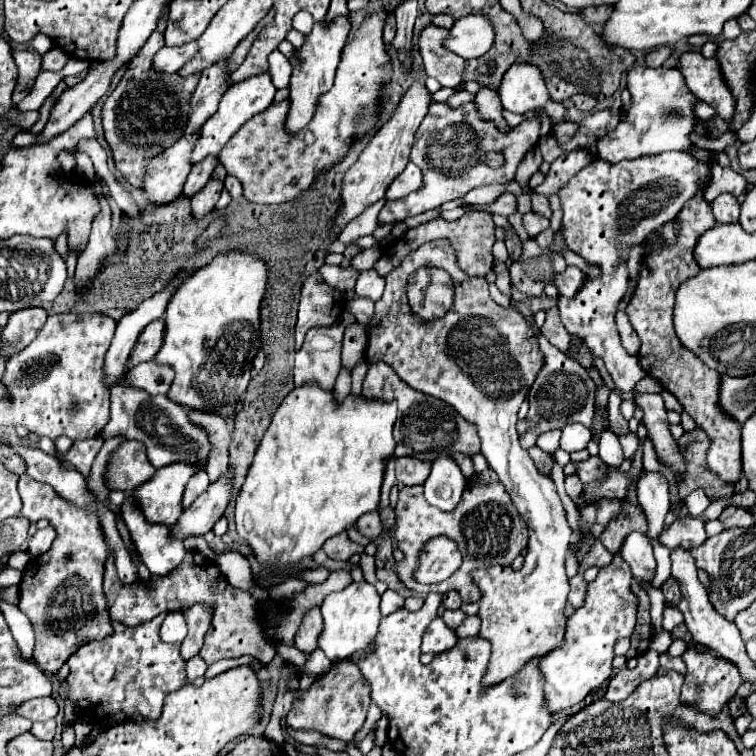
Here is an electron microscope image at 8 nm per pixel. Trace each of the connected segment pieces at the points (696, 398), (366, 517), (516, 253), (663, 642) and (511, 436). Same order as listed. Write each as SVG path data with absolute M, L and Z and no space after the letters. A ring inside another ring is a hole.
M704 188L698 190L690 202L678 212L678 216L672 220L676 228L676 244L666 246L660 242L660 230L646 236L644 244L652 244L652 250L644 254L640 262L640 274L638 284L634 290L634 296L630 298L626 306L626 314L630 318L632 328L638 332L642 346L638 352L640 366L644 372L652 378L656 378L664 390L672 392L678 402L684 406L684 410L694 418L698 428L706 432L710 438L710 448L706 454L708 470L716 474L720 480L736 484L742 478L742 462L740 462L740 424L734 418L728 418L730 414L722 412L718 394L720 394L720 374L716 370L710 370L696 354L690 354L674 334L672 326L672 310L674 310L674 294L678 286L688 280L690 276L696 276L702 268L694 262L694 246L698 238L710 230L716 220L712 216L712 206L704 200Z
M376 510L362 514L362 516L358 518L356 526L358 526L358 532L360 532L362 536L366 536L368 540L376 540L376 538L382 534L382 530L384 530L382 520L380 520L380 516L378 516Z
M506 234L506 248L508 248L508 254L510 254L510 260L512 262L518 262L520 256L522 256L522 242L516 234Z
M663 629L662 632L654 635L650 642L649 649L654 650L659 654L662 654L668 651L668 648L671 645L671 643L671 633Z
M432 240L424 246L420 246L416 252L412 252L402 266L398 266L390 276L386 276L386 288L376 302L374 318L368 326L368 348L366 348L366 362L386 362L394 368L394 372L414 390L420 390L424 394L436 396L450 404L466 422L474 424L478 428L478 436L482 442L482 456L488 460L490 468L498 474L500 482L506 486L514 506L518 508L520 516L524 518L530 542L528 542L528 554L524 560L524 566L520 572L512 570L510 566L492 566L484 570L476 570L472 574L472 580L482 590L482 600L478 616L482 618L480 636L492 642L492 656L488 664L488 674L484 678L486 686L492 686L512 674L516 674L530 658L534 656L546 656L550 650L560 646L564 638L564 626L566 626L566 594L568 594L568 576L566 576L566 552L570 548L572 540L572 528L568 526L564 506L560 502L560 496L556 492L554 482L550 476L542 476L528 452L520 446L518 434L516 434L516 414L520 404L524 402L530 386L534 384L534 378L538 376L544 354L540 346L536 344L538 336L530 328L528 320L512 306L500 306L496 304L488 294L488 282L484 278L472 278L462 268L458 268L454 248L446 240ZM418 268L440 268L446 270L452 276L454 282L454 306L450 312L436 320L436 322L424 322L416 316L412 316L412 310L406 300L406 282L408 276L414 274Z

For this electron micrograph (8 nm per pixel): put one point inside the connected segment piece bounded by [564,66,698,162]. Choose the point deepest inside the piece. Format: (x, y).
(661, 117)

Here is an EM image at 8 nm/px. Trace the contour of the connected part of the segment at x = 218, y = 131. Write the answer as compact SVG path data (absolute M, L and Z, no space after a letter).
M262 72L262 74L256 74L256 76L250 76L250 78L242 80L242 82L238 82L238 84L232 84L232 86L224 92L224 96L222 96L222 100L220 100L220 104L218 104L216 114L212 114L212 116L204 122L202 132L200 132L200 140L196 142L194 152L192 152L192 162L200 162L200 160L206 158L206 156L218 156L220 150L224 148L224 144L230 140L230 136L234 136L234 134L238 132L238 128L240 128L242 124L246 124L252 116L260 114L262 110L266 110L266 108L272 104L274 94L276 94L276 86L274 86L274 82L272 82L270 72Z

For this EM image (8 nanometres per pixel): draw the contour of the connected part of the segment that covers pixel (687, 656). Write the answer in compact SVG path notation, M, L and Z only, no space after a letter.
M688 646L682 654L682 660L686 662L686 676L684 676L684 688L680 700L684 704L694 704L702 712L714 716L720 712L720 708L736 694L738 686L742 684L742 676L738 674L738 668L734 668L734 662L726 662L726 658L718 658L712 650L694 650L694 646Z

